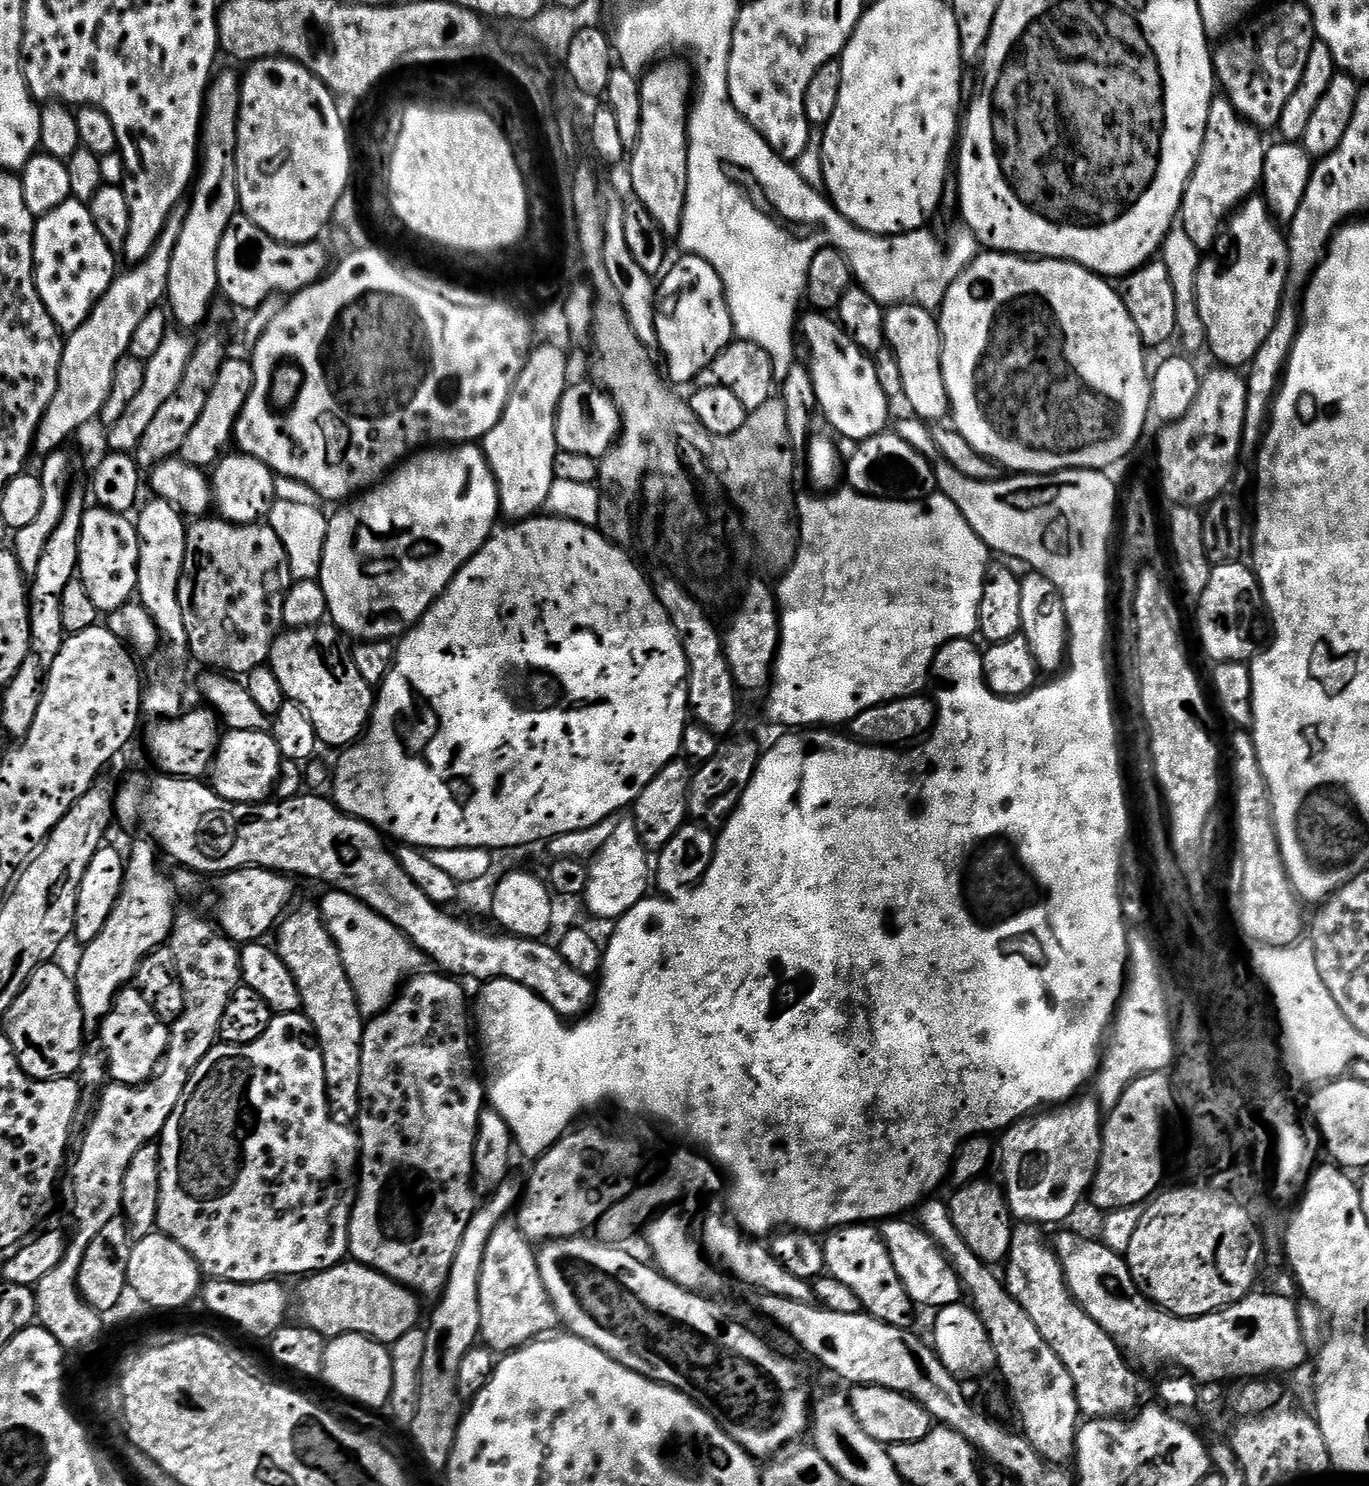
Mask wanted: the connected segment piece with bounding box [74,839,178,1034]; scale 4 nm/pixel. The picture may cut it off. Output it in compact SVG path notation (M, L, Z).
M151 839L136 840L132 853L127 853L124 865L124 885L120 900L114 906L102 934L83 945L84 953L74 968L76 993L82 1006L85 1033L92 1034L108 1017L112 1003L122 989L129 987L136 979L140 964L155 948L165 947L172 934L172 924L178 911L178 893L173 881L160 869L161 853Z

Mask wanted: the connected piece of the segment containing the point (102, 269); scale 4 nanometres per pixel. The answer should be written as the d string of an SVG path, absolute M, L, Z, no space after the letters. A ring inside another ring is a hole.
M69 199L50 214L39 217L34 234L34 275L36 289L61 333L78 330L106 294L118 275L117 253L113 252L106 238L98 234L94 218L87 203Z

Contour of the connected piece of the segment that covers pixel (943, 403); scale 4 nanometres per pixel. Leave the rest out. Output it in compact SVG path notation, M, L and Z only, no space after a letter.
M897 304L887 309L884 338L902 373L903 399L908 400L911 415L925 422L940 422L949 415L948 395L942 378L942 338L939 319L917 304Z

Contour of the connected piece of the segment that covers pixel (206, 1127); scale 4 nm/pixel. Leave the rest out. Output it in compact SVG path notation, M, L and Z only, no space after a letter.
M303 1011L281 1012L273 1015L270 1026L266 1026L266 1034L262 1038L254 1038L254 1042L249 1044L225 1044L218 1042L198 1062L198 1066L190 1074L186 1082L186 1090L182 1090L182 1098L178 1098L178 1106L174 1106L174 1114L166 1122L163 1132L158 1137L160 1146L160 1201L158 1202L158 1214L156 1215L156 1228L173 1239L178 1246L182 1246L193 1256L199 1266L201 1273L205 1277L213 1280L229 1280L230 1282L242 1282L243 1284L253 1284L263 1280L275 1280L285 1278L284 1276L296 1276L303 1278L312 1275L313 1272L325 1272L334 1266L345 1263L349 1259L348 1254L348 1231L350 1230L350 1218L352 1217L352 1204L356 1200L356 1185L358 1183L358 1165L360 1162L360 1138L357 1129L351 1123L343 1120L336 1120L328 1109L328 1091L326 1090L326 1076L322 1066L322 1050L316 1041L316 1031L312 1029L312 1023L308 1021Z

